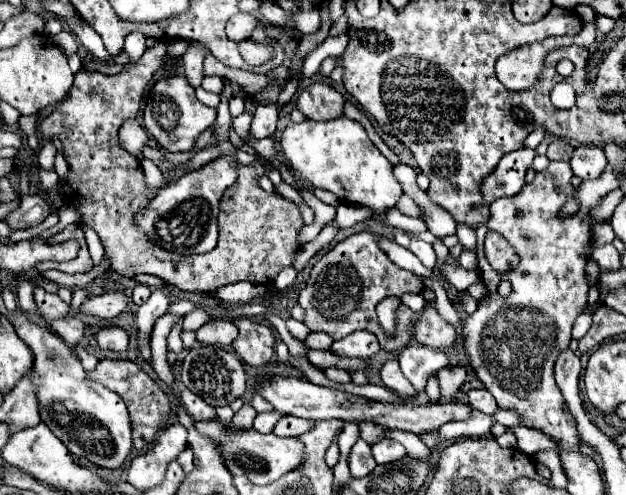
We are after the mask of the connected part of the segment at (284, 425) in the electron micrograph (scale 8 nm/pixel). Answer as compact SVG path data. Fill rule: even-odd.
M283 416L283 418L275 424L273 434L277 434L277 436L301 436L303 432L309 432L309 428L313 428L313 426L315 426L313 420Z

